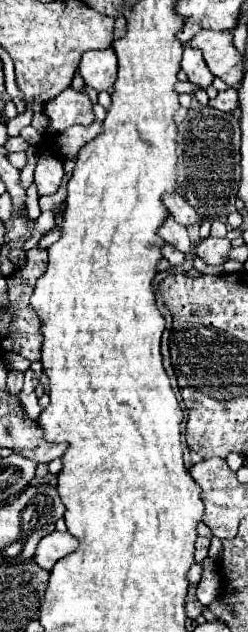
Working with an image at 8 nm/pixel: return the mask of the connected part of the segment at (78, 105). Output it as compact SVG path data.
M67 88L49 104L43 106L43 112L49 118L49 128L45 132L45 142L49 144L55 134L65 130L67 126L73 124L83 124L89 126L93 122L93 104L85 92L75 92Z

